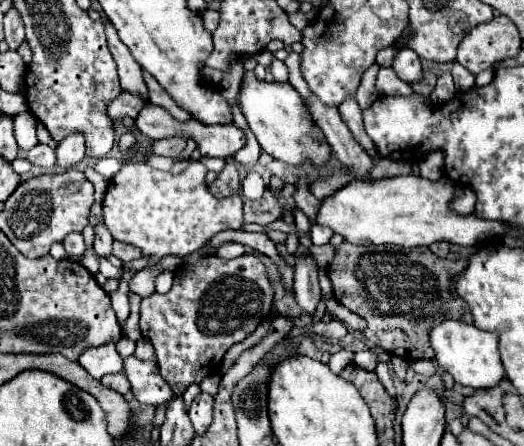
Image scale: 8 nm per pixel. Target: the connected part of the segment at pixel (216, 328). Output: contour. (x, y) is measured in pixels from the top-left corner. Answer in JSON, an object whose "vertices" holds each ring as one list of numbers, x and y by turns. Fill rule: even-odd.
{"vertices":[[207,255,195,263,183,263,181,267,183,269,175,271,173,287,165,295,153,293,141,301,139,321,143,337,149,339,155,347,159,371,175,393,183,393,189,383,201,383,203,377,217,373,223,353,257,329,261,319,265,319,273,309,275,297,267,269,257,255,241,255,235,259,219,259,215,255]]}

